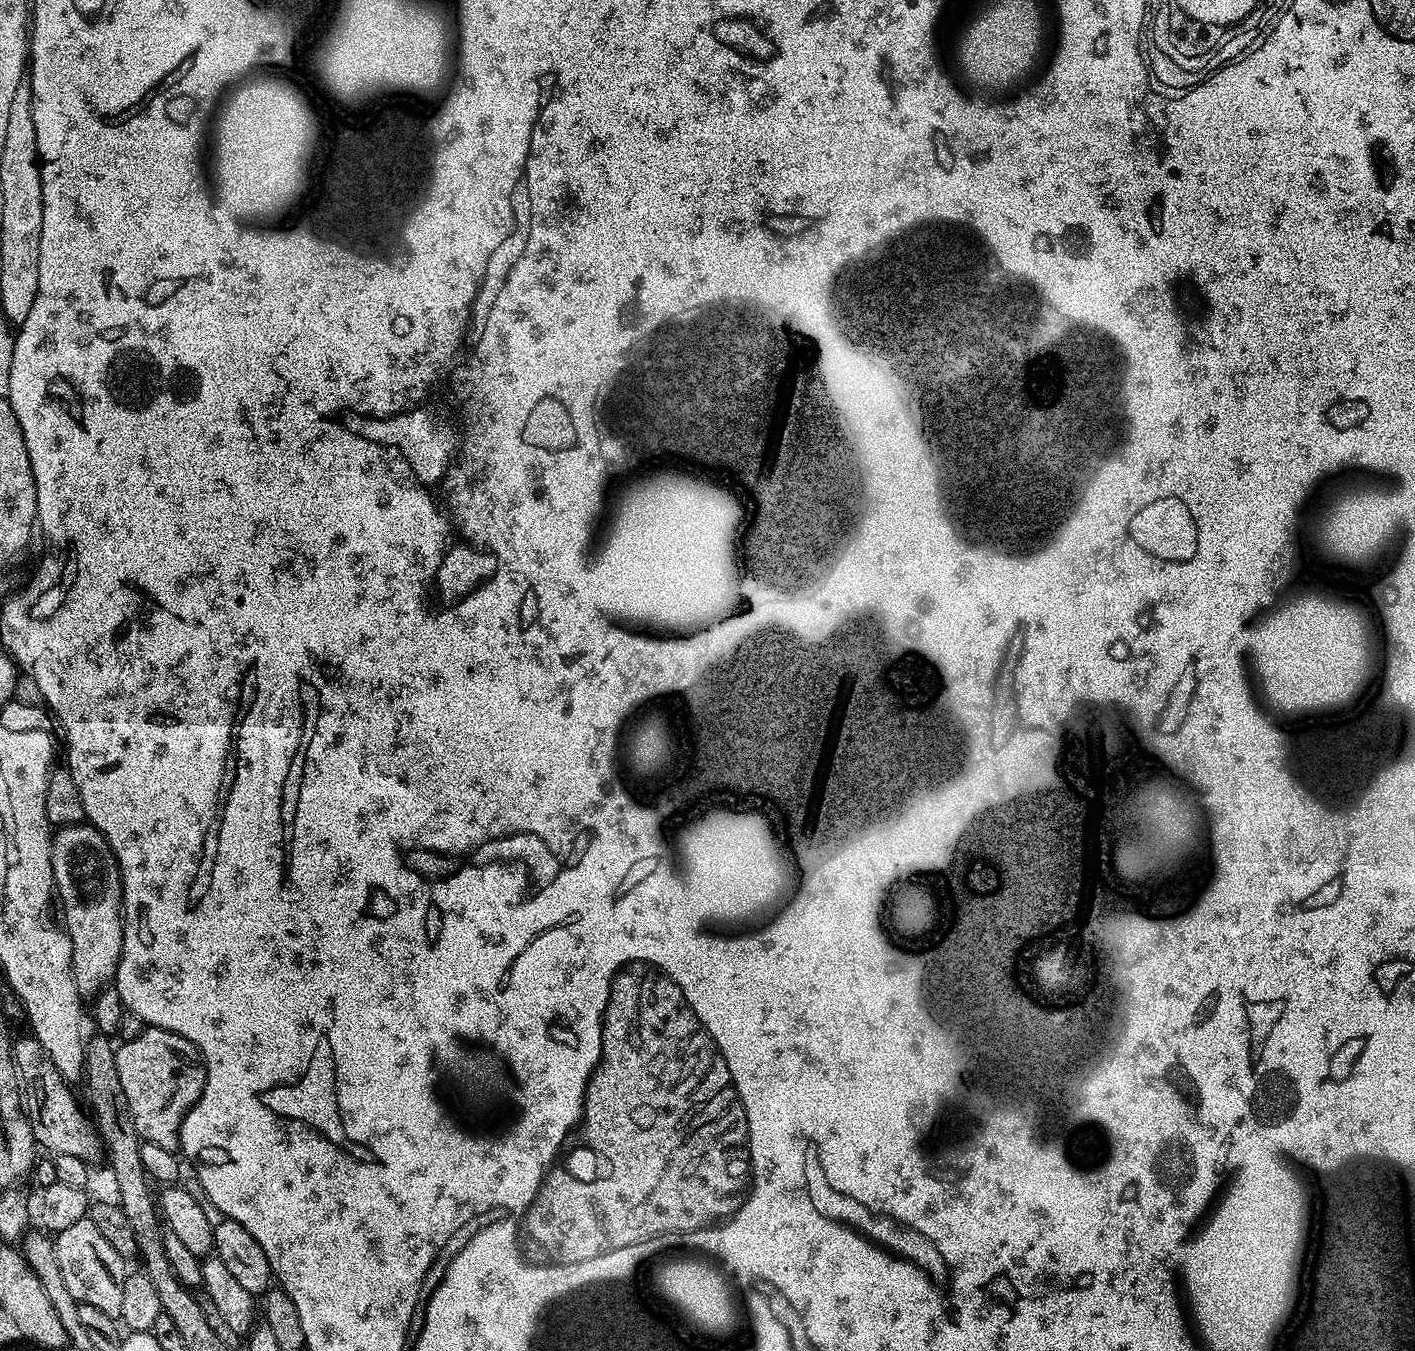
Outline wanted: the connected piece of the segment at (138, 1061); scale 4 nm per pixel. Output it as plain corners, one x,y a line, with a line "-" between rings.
151,1026
145,1027
138,1038
125,1040
116,1048
118,1078
141,1141
169,1150
177,1147
184,1115
200,1099
204,1089
205,1071
188,1057
195,1057
197,1052
189,1040
176,1032

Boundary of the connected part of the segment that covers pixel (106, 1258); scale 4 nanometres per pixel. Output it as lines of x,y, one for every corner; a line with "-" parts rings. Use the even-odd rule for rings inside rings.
85,1218
55,1233
54,1243
59,1269
66,1287
78,1304
95,1306
102,1314
119,1317
122,1310
123,1286
126,1279
126,1260
106,1242
94,1222

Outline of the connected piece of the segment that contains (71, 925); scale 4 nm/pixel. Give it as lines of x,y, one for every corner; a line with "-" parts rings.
87,822
63,825
52,839
52,883
55,895
64,911
64,924
68,940
72,944
72,973
76,979
76,989
81,997
92,998
105,987
104,984
116,975
120,961
124,922
120,902
120,870
116,857
104,841
104,837

